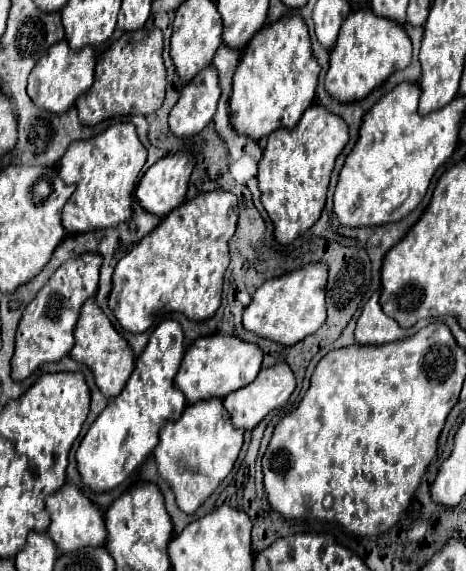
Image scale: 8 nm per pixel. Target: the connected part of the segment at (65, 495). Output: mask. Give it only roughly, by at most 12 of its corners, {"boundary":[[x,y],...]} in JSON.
{"boundary":[[79,487],[45,499],[61,553],[105,545],[105,521]]}

